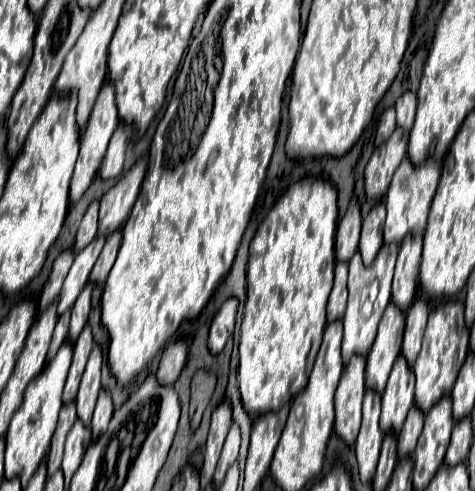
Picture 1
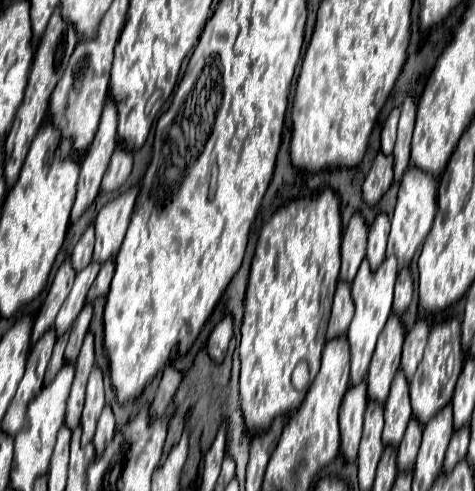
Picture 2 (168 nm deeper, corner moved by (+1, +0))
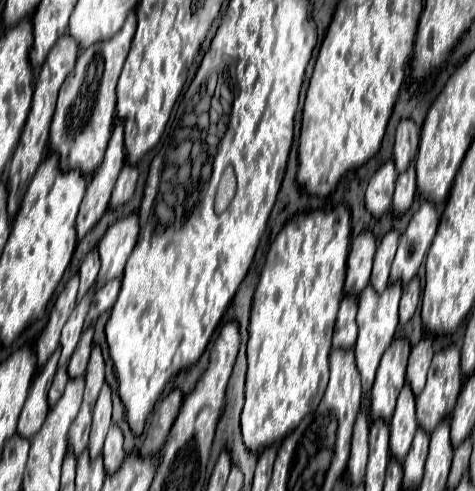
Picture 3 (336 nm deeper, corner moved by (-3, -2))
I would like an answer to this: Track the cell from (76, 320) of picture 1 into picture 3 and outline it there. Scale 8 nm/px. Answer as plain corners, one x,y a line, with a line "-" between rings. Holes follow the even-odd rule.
89,325
83,331
83,337
79,339
79,345
77,345
75,353
71,355
71,361
69,361
69,367
67,367
71,379
85,375
87,361
89,361
89,353
91,353
91,343
93,343
93,325

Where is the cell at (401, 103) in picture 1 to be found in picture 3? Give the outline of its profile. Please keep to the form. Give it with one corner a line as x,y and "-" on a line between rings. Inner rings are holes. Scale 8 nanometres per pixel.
413,159
409,163
409,167
397,177
397,187
395,187
395,195
393,195
393,211
395,213
405,213
413,199
415,199
415,165

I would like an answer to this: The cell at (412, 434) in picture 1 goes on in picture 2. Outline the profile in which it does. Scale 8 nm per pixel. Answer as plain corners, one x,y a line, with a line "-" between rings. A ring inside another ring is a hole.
413,417
409,427
407,427
407,431
405,431
405,437
403,437
403,443
399,447
399,453
397,453
399,471
409,471
409,469
415,467
419,445
421,445
421,425

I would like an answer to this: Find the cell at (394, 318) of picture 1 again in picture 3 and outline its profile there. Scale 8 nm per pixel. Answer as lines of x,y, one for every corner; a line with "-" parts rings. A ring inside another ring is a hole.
395,337
391,349
383,353
383,361
379,363
379,373
371,389
371,405
369,405
371,419
385,419
385,421
391,419
399,389
405,383
405,367
409,351
411,351
409,341
405,337

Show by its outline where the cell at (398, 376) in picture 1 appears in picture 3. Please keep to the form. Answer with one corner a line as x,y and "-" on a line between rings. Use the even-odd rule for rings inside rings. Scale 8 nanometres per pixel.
407,383
403,385
403,389
399,393
397,407
395,407
395,413
389,421
389,427
391,427
391,455
397,461
403,461
409,447
411,447
413,435
417,431
415,395

